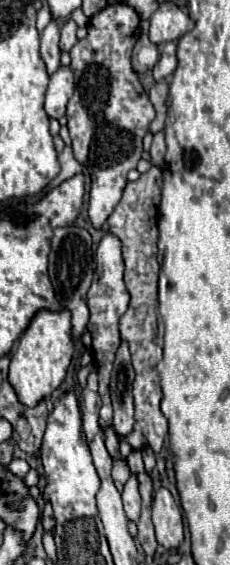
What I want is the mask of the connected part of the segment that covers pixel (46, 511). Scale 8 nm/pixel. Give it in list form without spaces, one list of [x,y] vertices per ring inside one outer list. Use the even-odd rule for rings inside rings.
[[[49,502],[45,503],[44,509],[42,510],[41,522],[46,531],[51,533],[54,532],[56,521],[53,515],[52,506]]]

